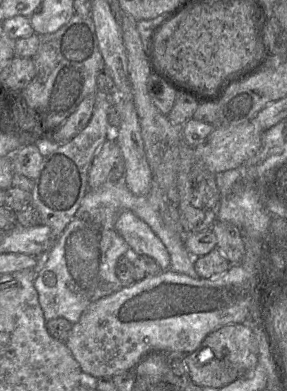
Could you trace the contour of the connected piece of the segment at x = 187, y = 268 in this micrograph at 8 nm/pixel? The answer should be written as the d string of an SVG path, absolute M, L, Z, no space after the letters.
M152 176L152 187L151 187L150 191L146 195L142 195L142 196L134 195L127 188L124 180L118 180L117 182L106 182L102 186L100 186L96 189L89 189L87 194L83 198L79 209L75 213L73 219L70 221L70 223L64 229L62 234L57 238L57 240L55 240L53 246L46 253L43 253L43 254L41 254L37 257L38 258L38 264L35 267L37 277L34 280L34 287L35 287L35 289L38 293L38 300L39 300L39 304L40 304L42 310L43 310L45 321L47 322L47 321L50 321L51 319L55 319L55 318L65 318L72 325L74 325L80 319L80 316L83 313L83 311L91 303L93 303L94 301L96 301L100 298L108 296L108 295L110 295L112 293L115 293L115 292L122 289L122 285L121 285L121 283L118 280L118 277L116 275L116 270L115 270L116 269L116 264L117 264L117 261L122 256L131 254L131 250L130 250L129 245L123 239L123 237L121 237L118 234L118 232L115 229L115 222L116 222L117 218L119 217L119 215L123 211L127 211L127 210L132 211L137 217L139 217L145 223L147 223L150 226L150 228L152 229L152 231L159 237L159 239L165 245L165 247L167 249L167 252L169 253L169 256L170 256L170 261L171 262L170 262L170 269L168 269L168 270L172 270L172 272L186 274L186 275L188 275L188 276L190 276L194 279L198 279L199 276L198 276L197 272L194 269L194 257L187 251L187 249L184 245L184 237L185 236L182 233L182 231L179 229L179 210L178 210L178 226L168 226L164 221L164 204L166 202L167 202L167 199L165 197L165 194L164 194L163 190L157 184L153 183L153 176Z

